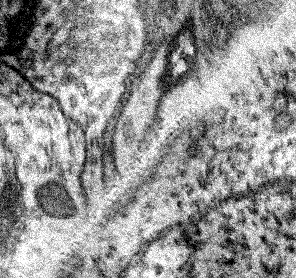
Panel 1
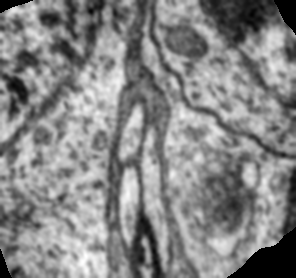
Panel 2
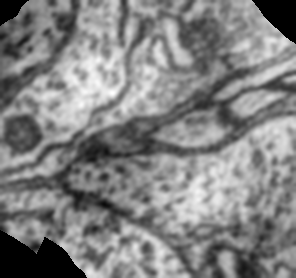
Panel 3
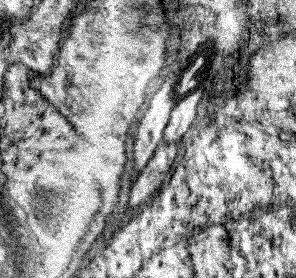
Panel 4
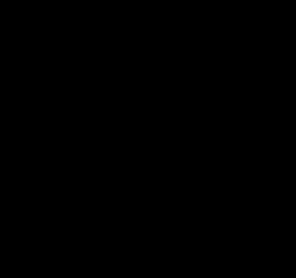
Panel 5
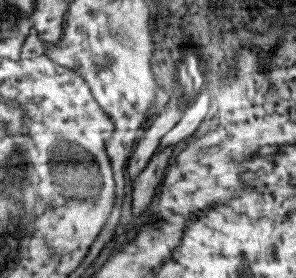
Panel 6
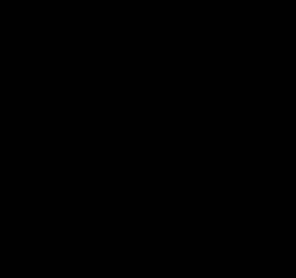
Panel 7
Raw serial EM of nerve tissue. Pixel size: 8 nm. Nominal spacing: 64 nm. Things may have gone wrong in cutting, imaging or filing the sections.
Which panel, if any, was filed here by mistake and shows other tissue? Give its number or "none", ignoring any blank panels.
none

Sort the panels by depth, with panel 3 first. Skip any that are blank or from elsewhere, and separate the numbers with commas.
3, 2, 1, 4, 6

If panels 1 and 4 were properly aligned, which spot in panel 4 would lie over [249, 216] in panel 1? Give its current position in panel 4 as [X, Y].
[246, 238]

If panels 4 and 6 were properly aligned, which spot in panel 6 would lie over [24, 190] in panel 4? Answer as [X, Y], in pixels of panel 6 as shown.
[53, 151]

